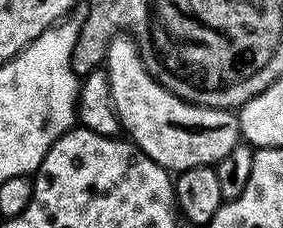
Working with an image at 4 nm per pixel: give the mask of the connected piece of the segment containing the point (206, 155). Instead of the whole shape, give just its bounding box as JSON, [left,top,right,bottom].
[103,34,243,173]

